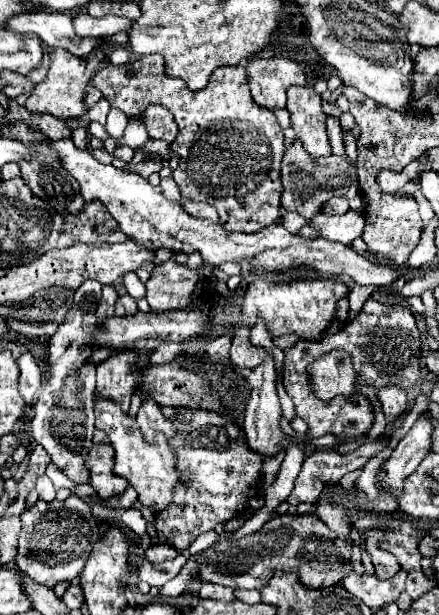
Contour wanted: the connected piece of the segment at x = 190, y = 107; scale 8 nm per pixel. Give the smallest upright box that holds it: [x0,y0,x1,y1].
[93,54,285,232]

